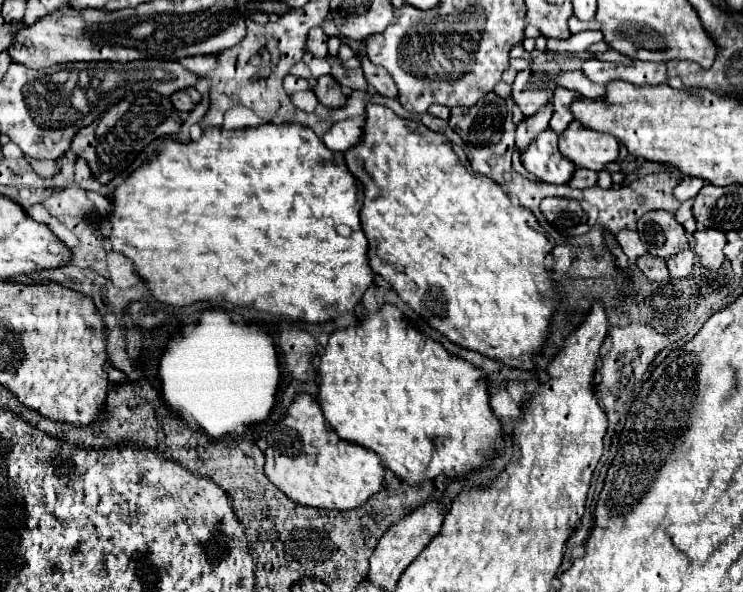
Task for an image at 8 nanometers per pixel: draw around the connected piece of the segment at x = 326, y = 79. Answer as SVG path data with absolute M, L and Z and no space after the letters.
M322 75L316 79L314 87L312 87L314 95L318 97L318 101L326 107L332 107L332 109L338 109L346 103L346 95L342 93L342 87L330 77L330 75Z

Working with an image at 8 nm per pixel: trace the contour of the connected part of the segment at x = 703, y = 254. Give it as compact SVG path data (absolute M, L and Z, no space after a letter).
M698 229L698 231L694 231L692 251L700 257L700 263L704 267L708 267L710 271L718 269L722 265L724 245L726 245L726 237L724 237L722 231L716 231L716 229Z

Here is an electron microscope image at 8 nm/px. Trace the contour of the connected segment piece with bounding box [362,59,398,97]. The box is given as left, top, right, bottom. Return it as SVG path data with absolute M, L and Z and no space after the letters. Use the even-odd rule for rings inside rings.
M362 59L362 69L364 69L364 77L368 81L368 85L378 91L382 97L398 97L398 89L390 77L390 73L380 67L380 65L372 65L372 61Z

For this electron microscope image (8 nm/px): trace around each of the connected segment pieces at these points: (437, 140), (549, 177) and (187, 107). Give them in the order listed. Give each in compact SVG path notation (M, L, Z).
M374 103L366 105L366 123L362 129L362 139L360 139L360 143L354 145L354 149L344 151L344 161L346 161L348 171L356 179L362 179L360 183L364 185L364 205L360 211L360 223L362 223L362 231L368 239L370 267L376 273L380 273L398 291L398 295L406 303L410 303L410 307L420 317L424 317L430 323L430 327L444 333L456 345L484 353L492 359L502 361L504 365L510 365L510 367L534 369L532 357L536 353L540 353L542 343L548 337L548 325L550 325L550 317L554 311L554 285L546 277L546 269L544 269L544 257L552 251L554 239L544 235L544 229L538 225L532 211L526 207L512 209L512 201L502 191L502 187L498 183L494 183L492 179L474 173L466 165L466 161L462 161L462 151L452 141L448 141L442 133L432 133L426 125L420 125L420 121L402 119L392 109L388 109L384 105L374 105Z
M546 129L544 133L540 133L530 147L526 149L526 153L522 155L522 165L536 175L538 179L542 179L544 183L568 183L572 173L574 173L574 163L568 161L560 151L558 151L558 135L552 133L550 129Z
M188 87L188 89L176 91L170 99L172 99L174 109L176 109L178 113L188 113L188 111L192 111L194 105L200 101L200 93L198 93L194 87Z

